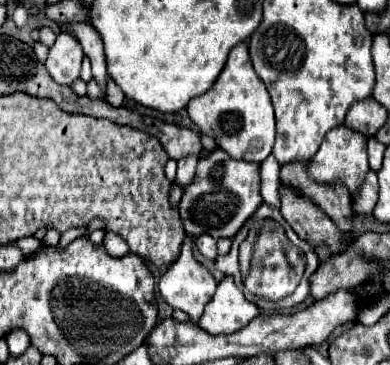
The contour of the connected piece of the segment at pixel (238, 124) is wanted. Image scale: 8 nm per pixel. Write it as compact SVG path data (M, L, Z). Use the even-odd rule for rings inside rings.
M241 42L237 44L227 58L227 64L211 90L193 98L187 104L189 118L197 124L199 132L211 136L217 146L229 152L233 158L263 162L273 148L275 128L273 128L273 106L269 100L269 92L265 92L265 84L257 80L257 72L253 72L253 64L249 60L249 50Z

